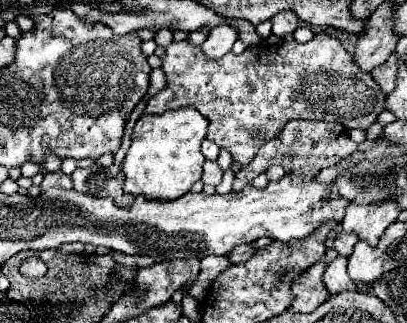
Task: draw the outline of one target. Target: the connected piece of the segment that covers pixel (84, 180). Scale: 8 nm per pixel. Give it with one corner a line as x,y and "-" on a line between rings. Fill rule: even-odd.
93,164
91,168
77,168
73,172
73,182
75,182
75,190
89,194
89,196
109,196
115,200
117,206
131,206
133,196
127,196
127,192
123,192
123,170
119,166
97,166

